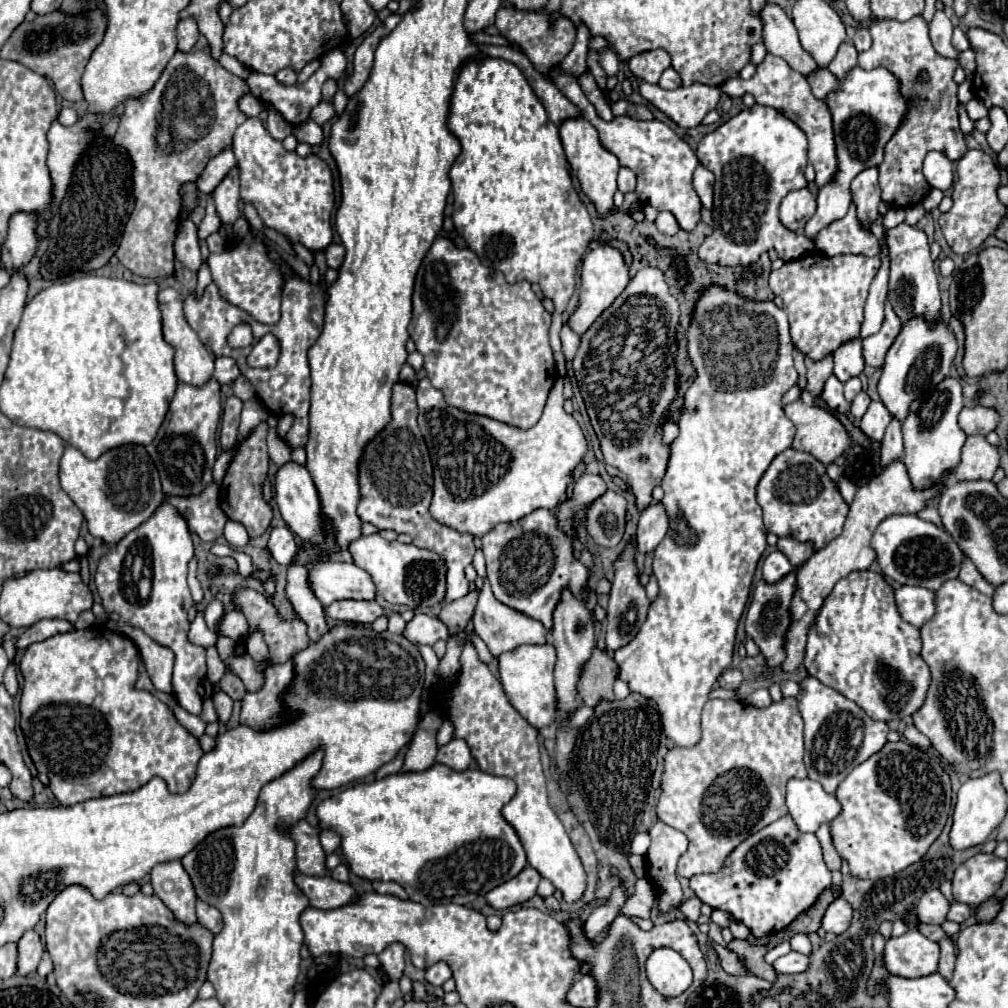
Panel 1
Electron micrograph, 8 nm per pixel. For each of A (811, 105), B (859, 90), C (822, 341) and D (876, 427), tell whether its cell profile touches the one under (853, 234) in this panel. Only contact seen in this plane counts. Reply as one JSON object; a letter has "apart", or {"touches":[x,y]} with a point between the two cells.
{"A":"apart","B":{"touches":[833,221]},"C":{"touches":[845,254]},"D":"apart"}

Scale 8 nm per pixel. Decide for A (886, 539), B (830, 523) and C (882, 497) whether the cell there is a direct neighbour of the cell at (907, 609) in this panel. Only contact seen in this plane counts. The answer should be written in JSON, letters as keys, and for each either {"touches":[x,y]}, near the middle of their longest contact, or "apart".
{"A":{"touches":[916,585]},"B":"apart","C":"apart"}

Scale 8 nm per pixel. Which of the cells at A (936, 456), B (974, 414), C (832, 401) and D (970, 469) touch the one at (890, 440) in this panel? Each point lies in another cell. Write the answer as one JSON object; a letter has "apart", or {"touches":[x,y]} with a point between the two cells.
{"A":{"touches":[902,440]},"B":"apart","C":"apart","D":"apart"}

